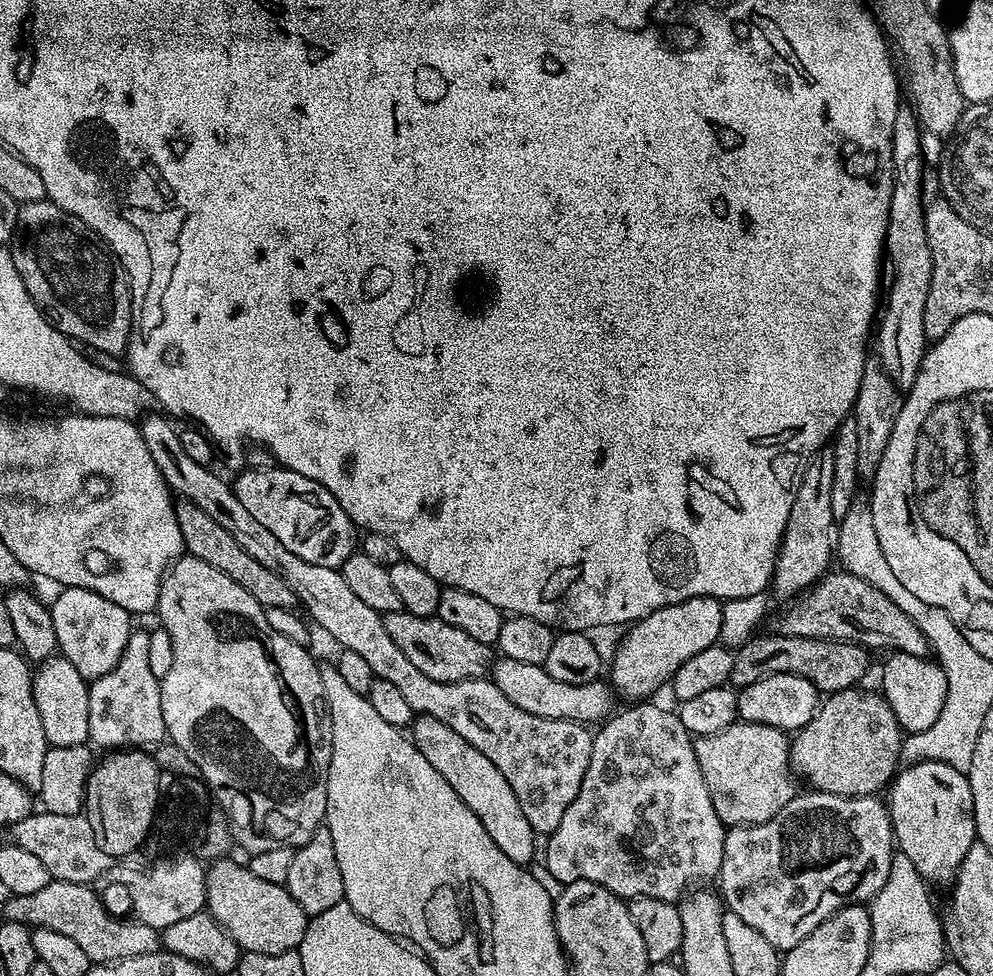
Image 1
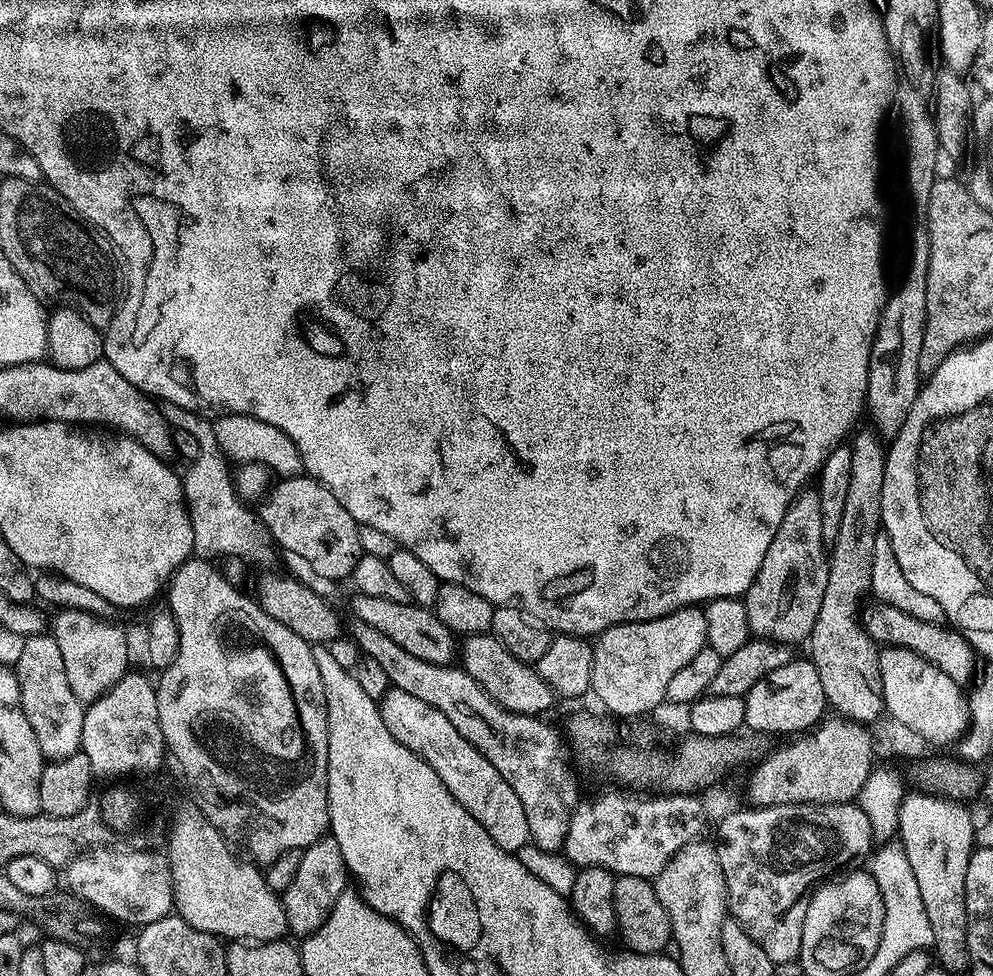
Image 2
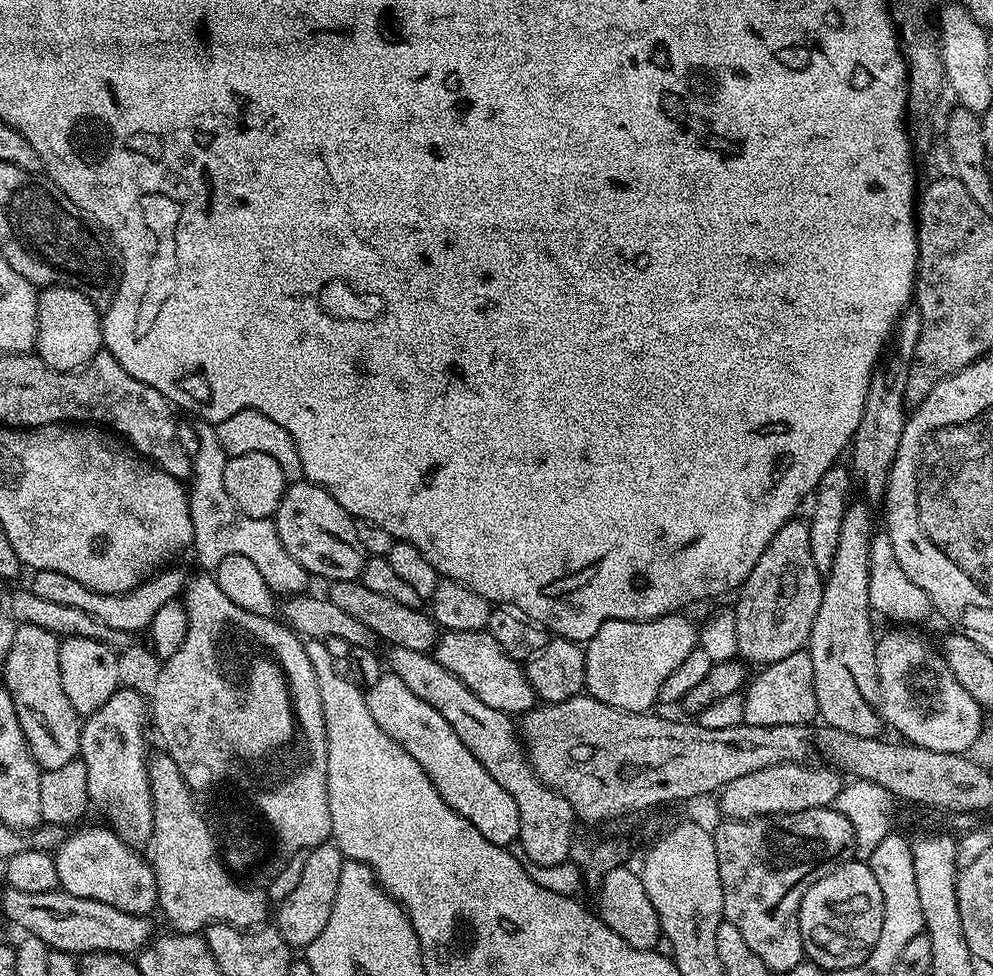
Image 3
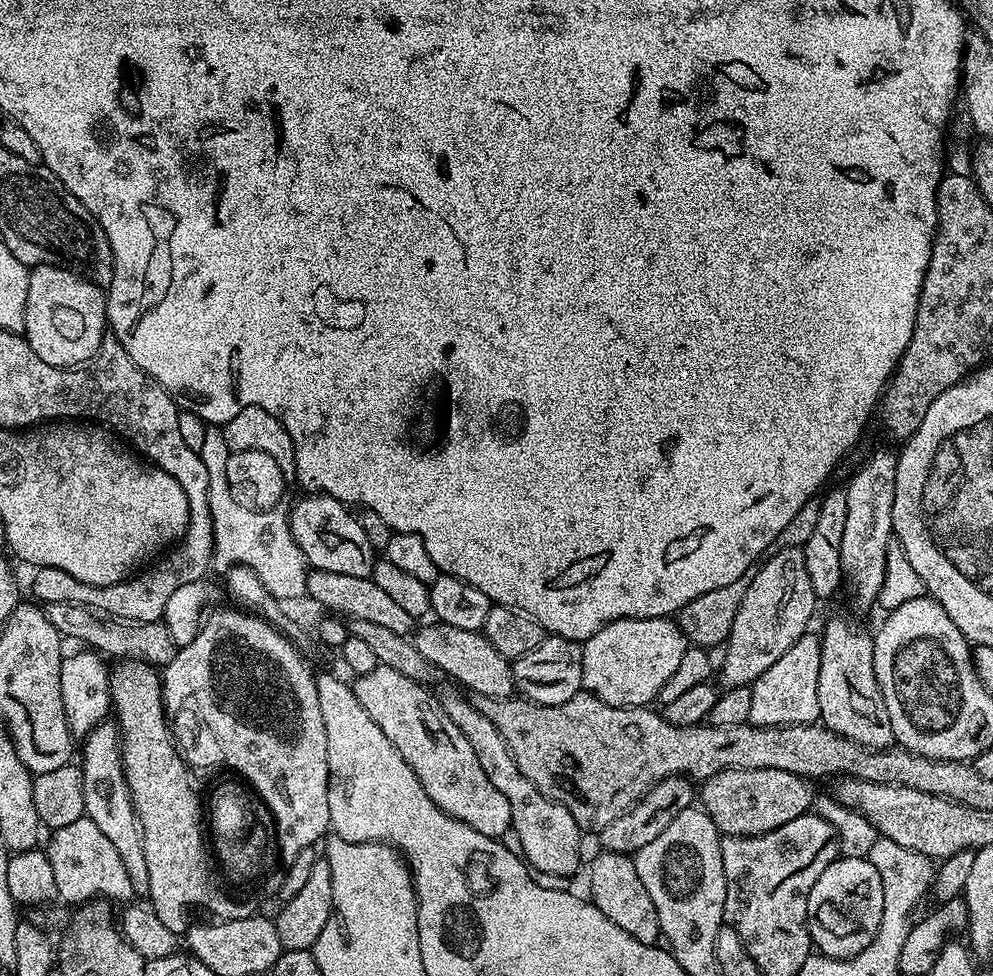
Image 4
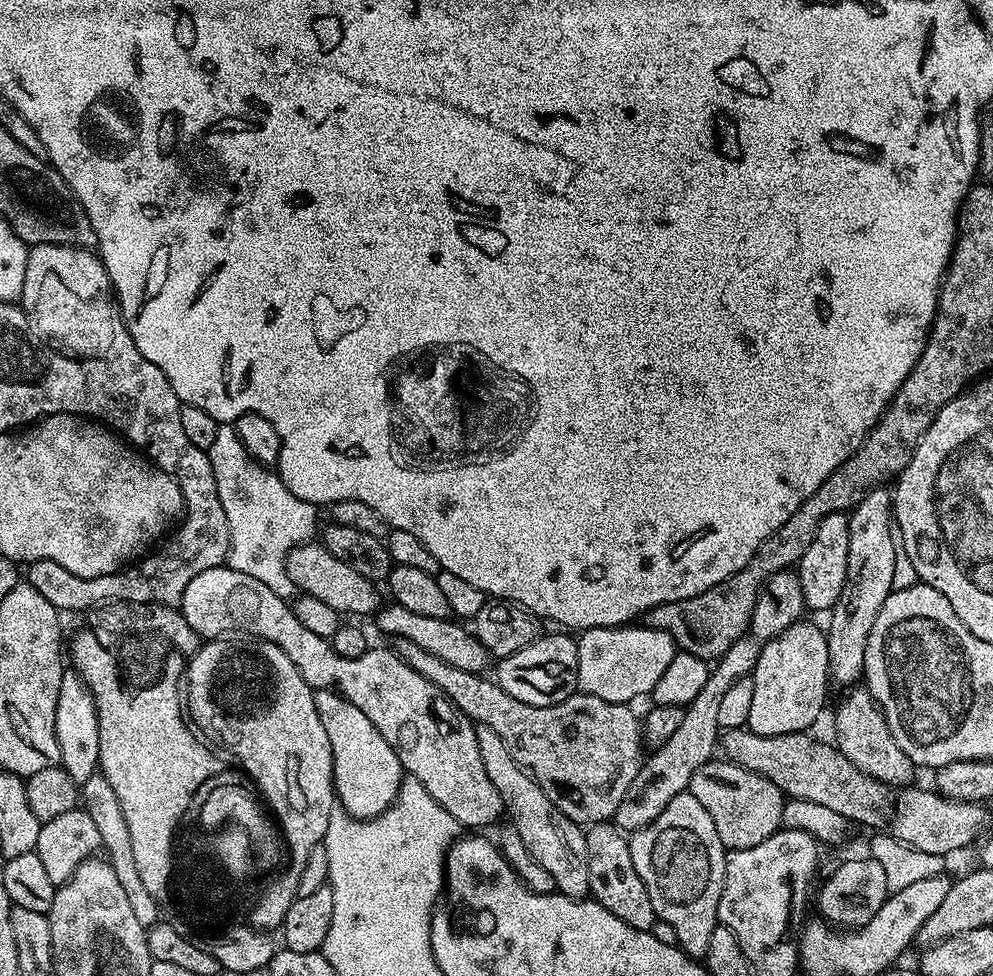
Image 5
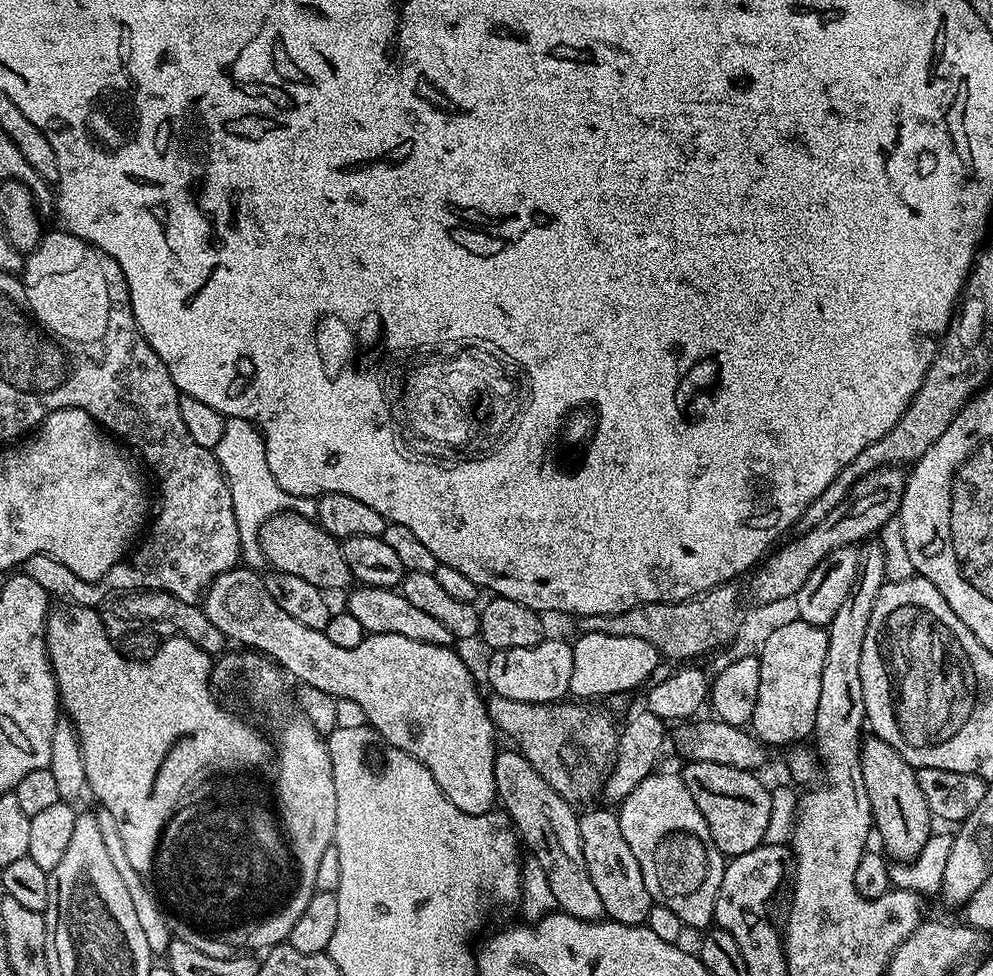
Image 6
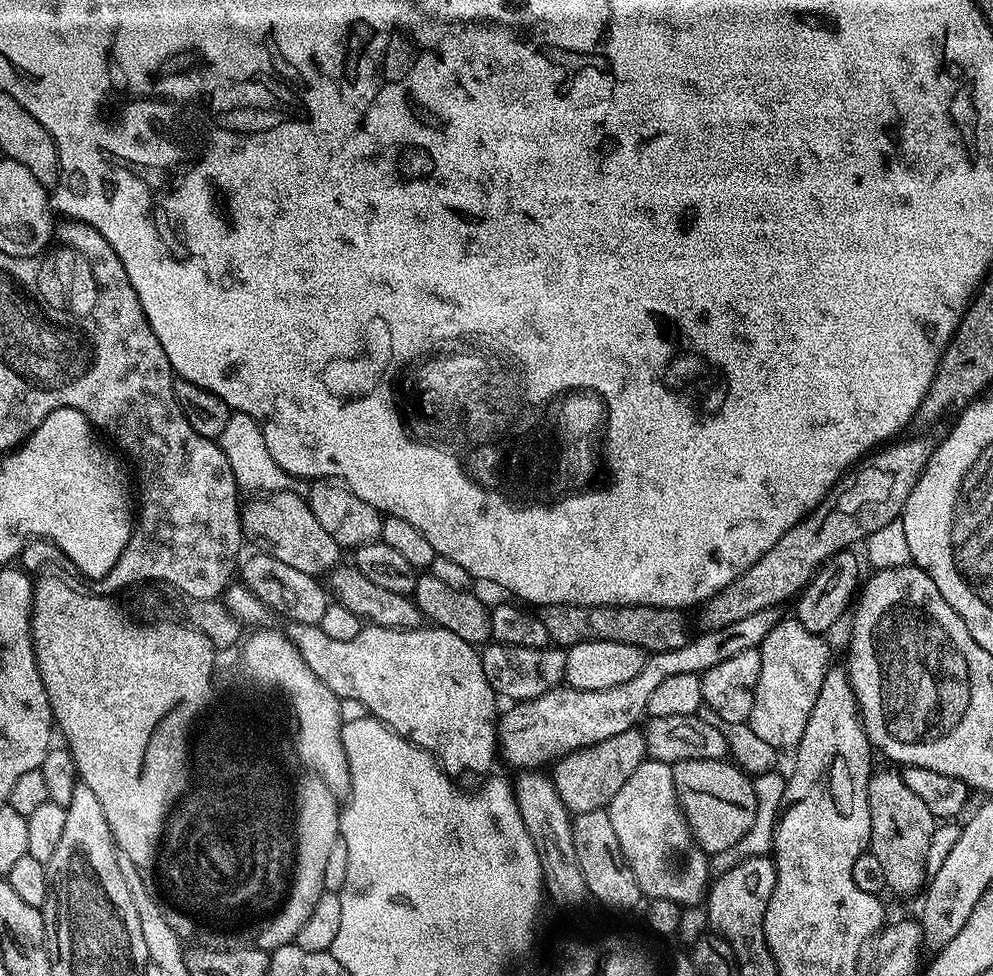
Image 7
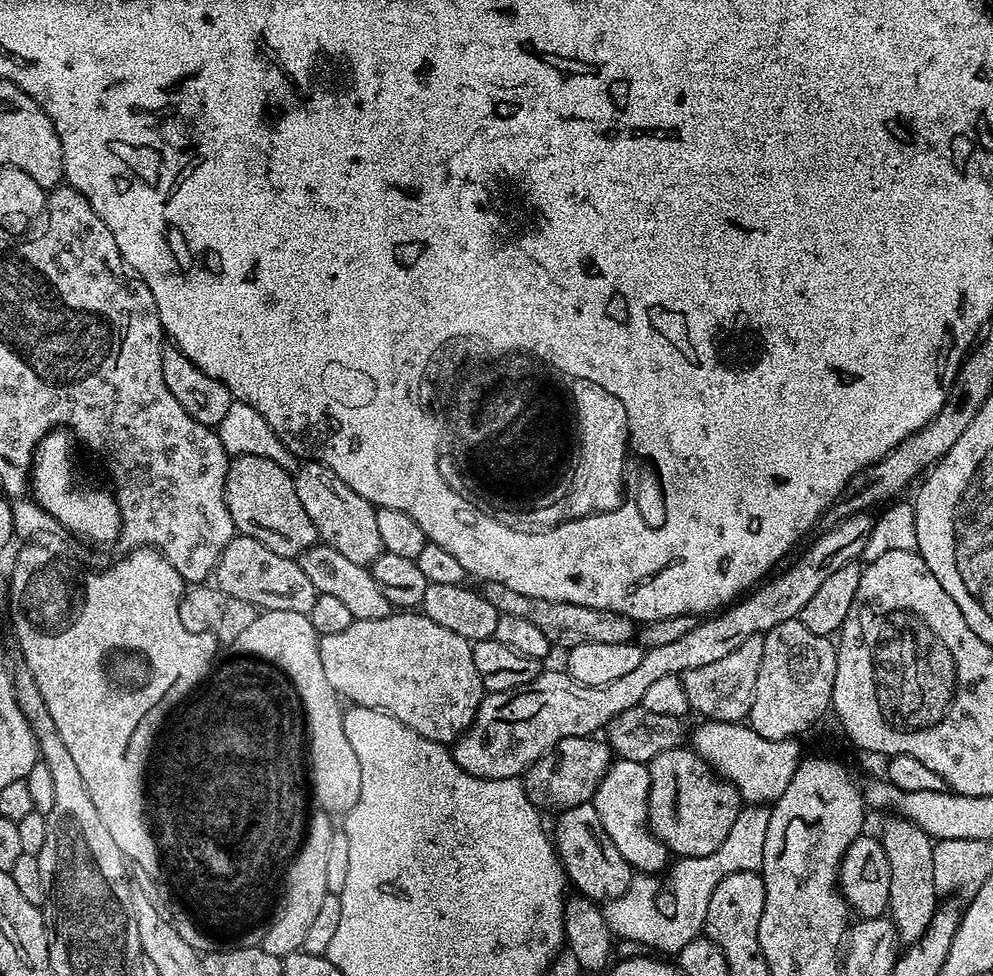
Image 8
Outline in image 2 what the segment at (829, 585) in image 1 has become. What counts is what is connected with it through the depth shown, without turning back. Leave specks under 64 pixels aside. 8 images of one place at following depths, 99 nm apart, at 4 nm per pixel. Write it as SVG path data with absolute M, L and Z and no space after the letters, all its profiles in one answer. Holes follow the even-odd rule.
M872 602L865 612L863 609L862 632L878 646L905 648L918 654L918 658L926 658L926 662L938 666L942 674L950 674L956 684L964 686L973 679L972 666L977 660L975 653L959 632L948 629L941 623L934 624L922 618L914 618L914 614L906 614L906 610L898 610L898 606L893 604Z

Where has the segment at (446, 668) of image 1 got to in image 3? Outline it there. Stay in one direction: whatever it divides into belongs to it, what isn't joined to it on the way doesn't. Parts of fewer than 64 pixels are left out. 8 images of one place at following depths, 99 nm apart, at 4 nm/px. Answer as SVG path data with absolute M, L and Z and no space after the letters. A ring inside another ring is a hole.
M363 579L338 580L331 585L326 592L327 599L334 602L346 614L358 618L362 626L366 626L381 640L389 640L387 643L394 648L406 650L418 650L431 653L436 646L438 625L427 611L420 608L402 606L402 602L394 602L394 598L386 598L386 594L377 594L375 590L369 590Z

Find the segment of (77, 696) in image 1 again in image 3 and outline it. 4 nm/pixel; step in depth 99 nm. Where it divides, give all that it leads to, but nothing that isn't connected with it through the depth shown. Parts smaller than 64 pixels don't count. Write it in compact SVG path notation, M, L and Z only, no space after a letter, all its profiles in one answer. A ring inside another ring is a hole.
M20 624L14 634L13 645L6 654L2 665L4 680L2 687L14 698L14 710L18 710L18 722L22 722L22 734L26 734L26 742L41 769L58 770L58 766L66 766L66 762L77 759L80 755L81 717L77 716L74 706L70 706L70 698L66 698L66 690L62 690L62 670L58 666L58 650L60 640L50 630L42 630L42 626Z

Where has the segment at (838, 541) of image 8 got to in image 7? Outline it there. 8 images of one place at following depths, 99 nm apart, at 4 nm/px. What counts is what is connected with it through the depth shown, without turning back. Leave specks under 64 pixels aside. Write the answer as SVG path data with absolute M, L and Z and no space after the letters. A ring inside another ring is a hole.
M779 607L767 608L758 610L758 614L750 614L750 618L742 618L742 622L734 622L734 626L693 635L685 644L678 646L678 650L651 653L645 659L642 670L638 670L630 682L622 682L622 686L610 686L610 690L578 690L561 686L551 688L533 700L513 703L512 709L499 717L496 726L499 759L504 759L515 770L540 770L545 767L543 764L551 765L574 750L606 742L606 738L614 738L626 730L636 728L645 719L644 707L650 693L667 676L703 674L710 670L710 666L718 666L718 662L726 662L726 658L742 654L742 650L759 648L766 634L770 634L770 630L774 630L781 619Z

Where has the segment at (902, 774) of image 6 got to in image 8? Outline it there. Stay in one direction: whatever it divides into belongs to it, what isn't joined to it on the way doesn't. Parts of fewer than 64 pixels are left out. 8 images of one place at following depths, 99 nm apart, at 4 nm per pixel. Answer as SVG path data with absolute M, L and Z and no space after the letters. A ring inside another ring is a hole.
M893 815L878 832L880 845L884 847L886 862L890 870L888 907L892 925L901 945L916 944L926 934L938 907L938 893L934 886L934 854L932 837L927 836L917 824Z

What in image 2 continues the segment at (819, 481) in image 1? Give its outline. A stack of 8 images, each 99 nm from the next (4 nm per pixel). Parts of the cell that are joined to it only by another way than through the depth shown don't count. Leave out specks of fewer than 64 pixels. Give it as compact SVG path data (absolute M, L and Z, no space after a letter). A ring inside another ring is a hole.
M801 490L793 498L754 582L742 597L748 627L757 637L793 646L811 637L828 581L829 549L822 534L822 502L819 491L808 491Z

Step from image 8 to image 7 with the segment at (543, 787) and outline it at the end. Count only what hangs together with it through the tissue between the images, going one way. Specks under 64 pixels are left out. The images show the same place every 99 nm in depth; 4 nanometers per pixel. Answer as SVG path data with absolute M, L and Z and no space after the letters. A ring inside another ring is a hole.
M631 728L614 738L606 738L606 742L591 744L561 756L551 769L553 772L550 772L550 779L558 792L558 798L562 800L569 813L607 809L614 794L622 790L626 778L634 774L634 770L644 759L644 735L636 728Z

